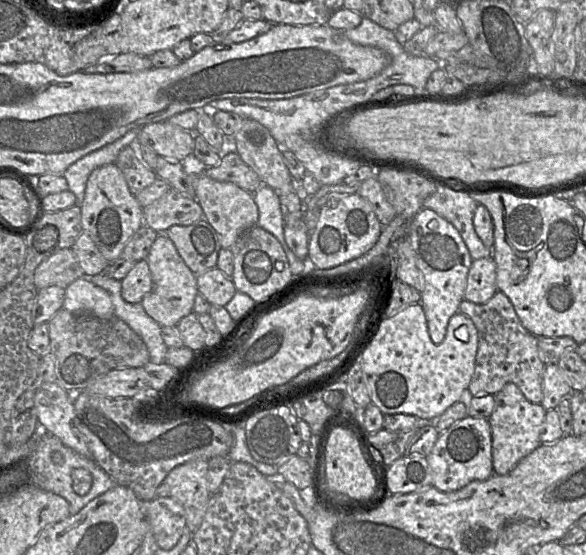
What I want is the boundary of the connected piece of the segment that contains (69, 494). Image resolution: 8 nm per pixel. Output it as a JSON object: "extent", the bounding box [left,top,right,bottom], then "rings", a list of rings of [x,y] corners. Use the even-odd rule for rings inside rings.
{"extent":[26,429,117,515],"rings":[[[43,429],[42,435],[34,434],[32,438],[39,439],[37,440],[37,449],[26,459],[28,483],[65,498],[69,502],[71,515],[79,512],[92,499],[105,493],[117,484],[92,458],[85,457],[67,447],[62,443],[62,440],[49,434],[45,429]],[[77,468],[86,469],[92,475],[92,486],[83,495],[77,494],[72,485],[70,474],[73,469]]]}

